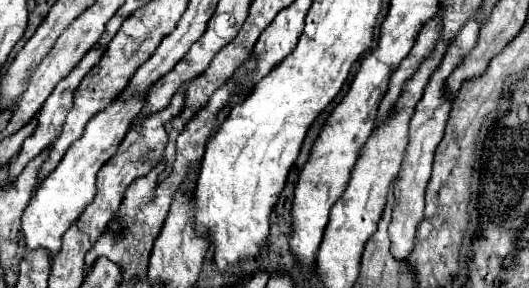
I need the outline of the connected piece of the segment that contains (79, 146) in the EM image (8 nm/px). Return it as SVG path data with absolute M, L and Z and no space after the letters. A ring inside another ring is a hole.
M145 95L143 97L133 97L129 101L113 101L107 109L103 109L101 113L97 113L85 127L85 133L67 149L65 153L65 159L61 159L61 165L57 165L57 169L53 171L53 175L49 175L41 187L37 187L35 195L31 197L23 217L21 217L21 233L25 237L25 249L27 251L37 251L37 249L45 249L49 253L49 259L53 259L59 251L61 251L61 237L63 233L77 221L77 215L81 215L81 211L87 207L87 203L93 199L95 195L95 175L97 171L115 155L121 139L125 137L125 133L129 131L129 125L133 121L133 117L141 111L143 107L143 101L145 101ZM125 113L127 117L131 115L131 121L125 123Z

